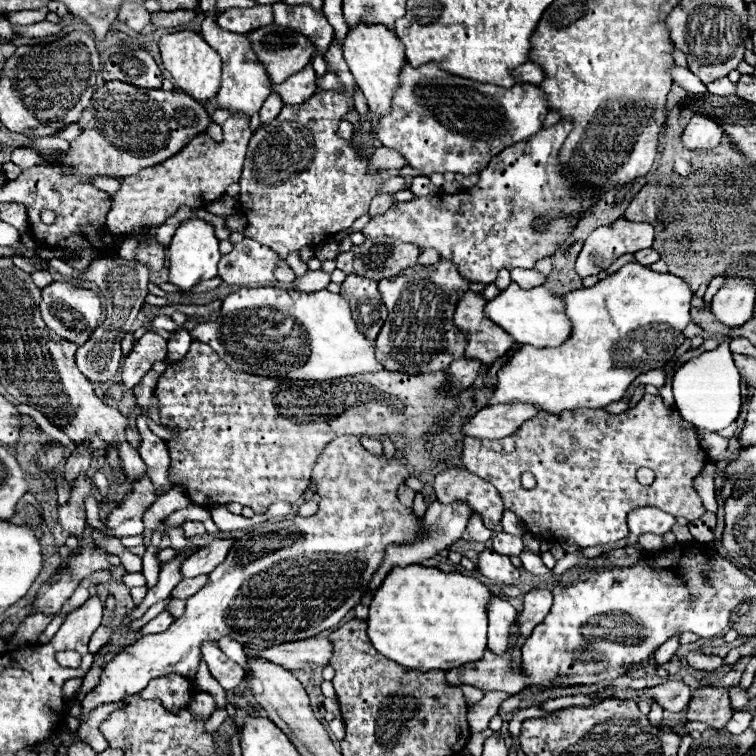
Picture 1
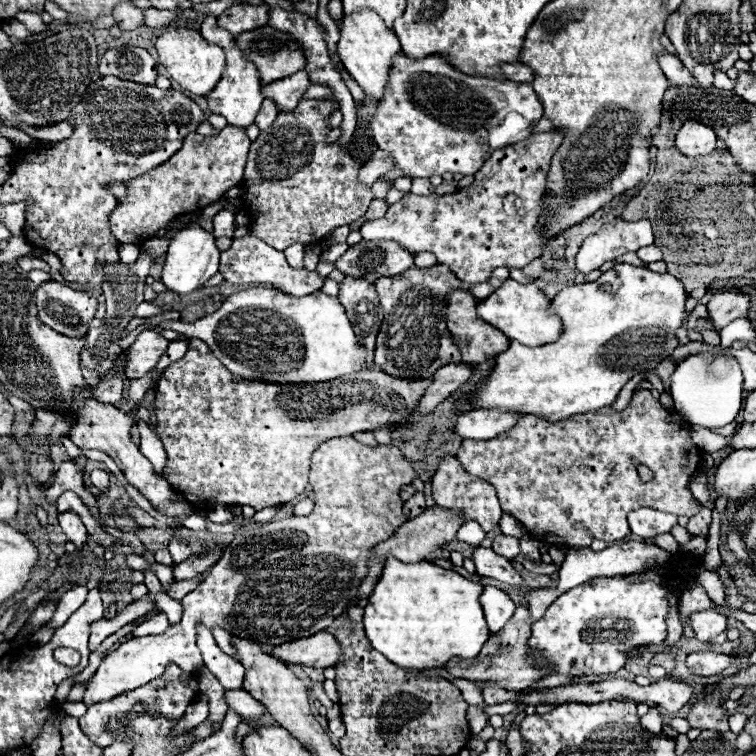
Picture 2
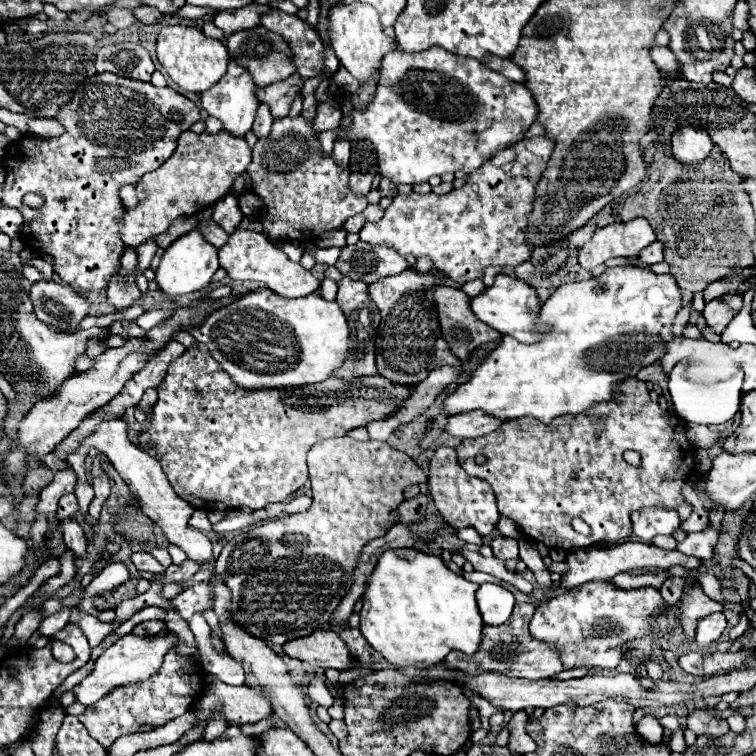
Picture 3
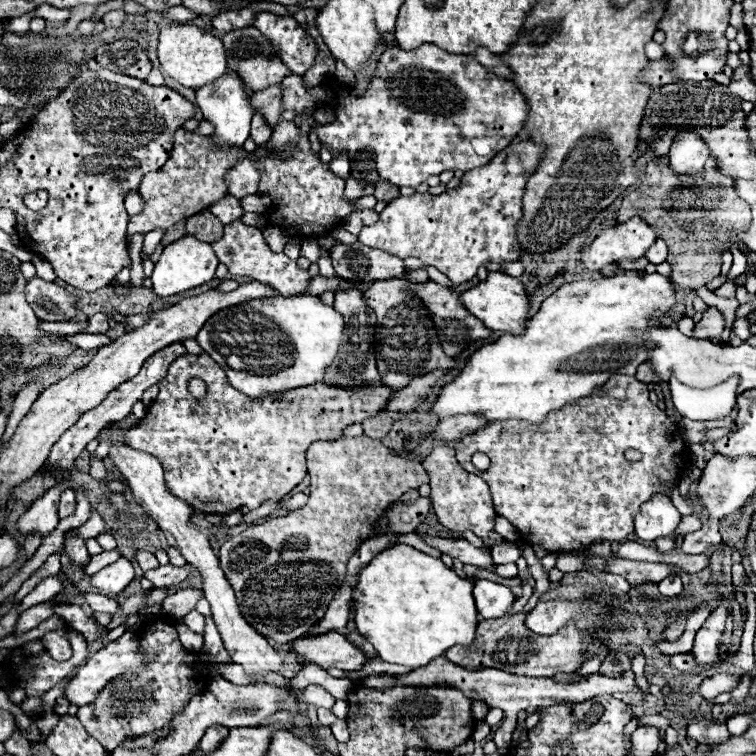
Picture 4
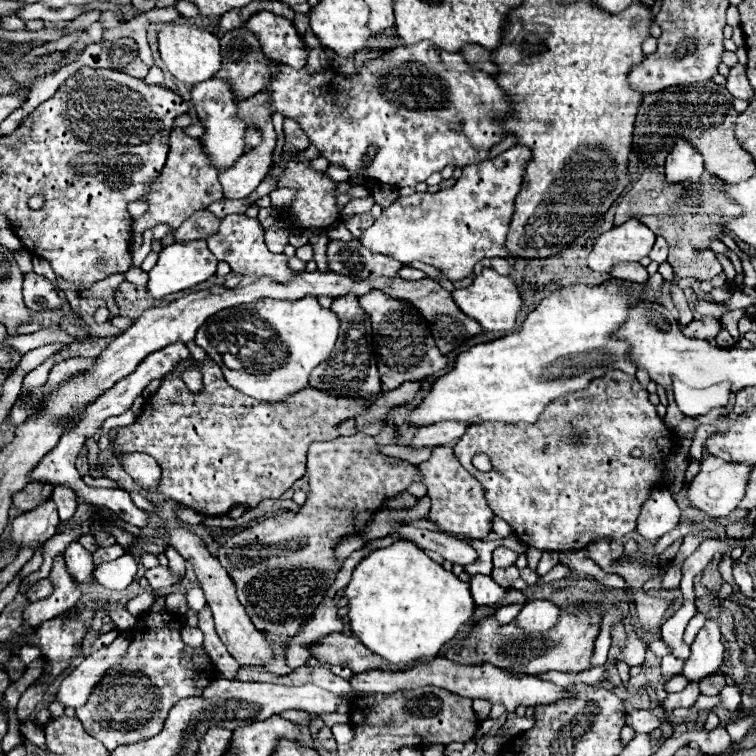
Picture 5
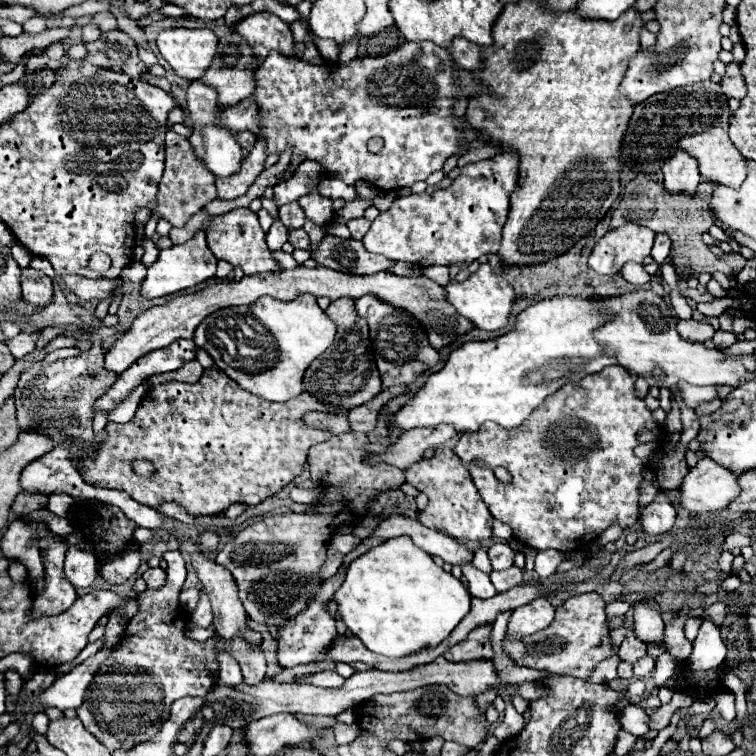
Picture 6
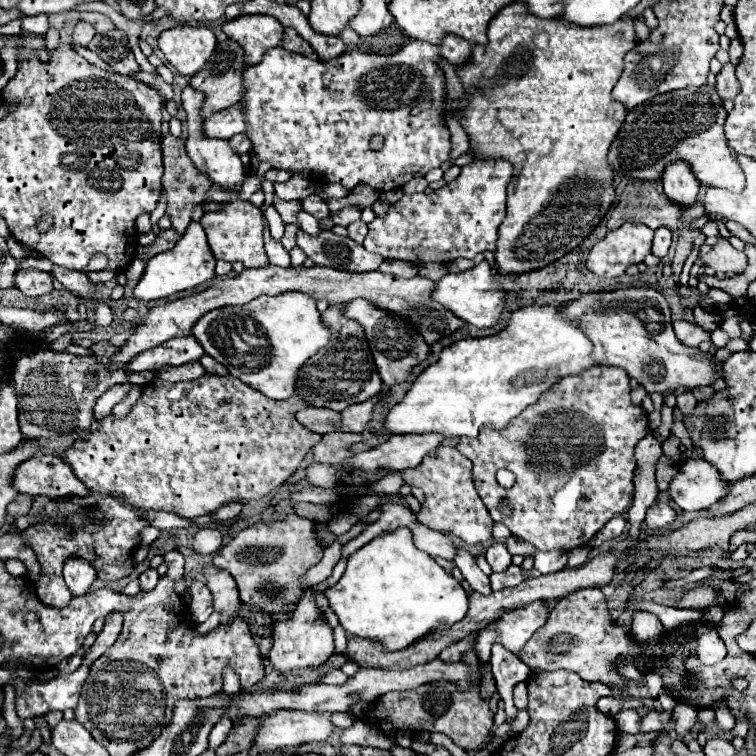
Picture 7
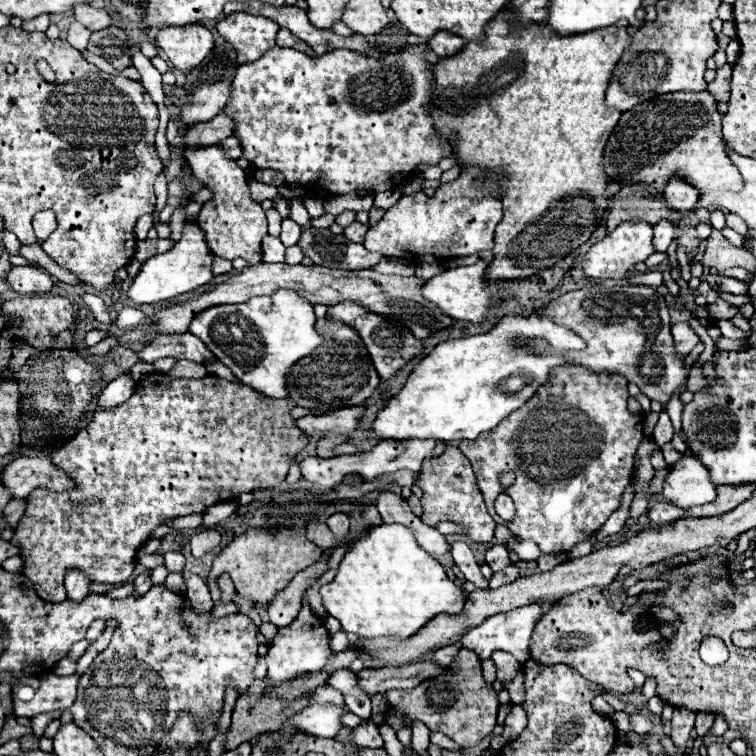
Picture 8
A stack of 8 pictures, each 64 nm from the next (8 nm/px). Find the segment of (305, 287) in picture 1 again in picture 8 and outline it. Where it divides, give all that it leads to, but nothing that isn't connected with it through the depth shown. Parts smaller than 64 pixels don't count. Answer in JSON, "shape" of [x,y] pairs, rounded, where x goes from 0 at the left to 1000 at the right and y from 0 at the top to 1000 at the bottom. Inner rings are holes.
{"shape":[[[291,190],[272,193],[270,198],[246,198],[243,201],[249,217],[259,235],[265,235],[272,249],[283,254],[278,267],[270,267],[259,296],[272,307],[275,328],[283,339],[312,344],[323,341],[331,352],[349,347],[347,344],[347,315],[354,310],[352,286],[341,267],[331,262],[331,251],[325,246],[325,228],[312,217],[312,212],[302,209]]]}

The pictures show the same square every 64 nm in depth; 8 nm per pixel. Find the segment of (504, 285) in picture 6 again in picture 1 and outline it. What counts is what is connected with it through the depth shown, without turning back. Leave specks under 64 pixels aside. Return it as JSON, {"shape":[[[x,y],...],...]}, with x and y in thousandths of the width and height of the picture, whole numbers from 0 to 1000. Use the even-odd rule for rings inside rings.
{"shape":[[[677,373],[669,384],[664,384],[661,392],[646,399],[646,405],[640,407],[640,415],[653,429],[667,434],[685,455],[701,455],[709,460],[725,460],[725,458],[735,460],[735,458],[743,458],[757,442],[757,426],[749,418],[743,392],[730,389],[720,378],[690,384],[685,376]]]}

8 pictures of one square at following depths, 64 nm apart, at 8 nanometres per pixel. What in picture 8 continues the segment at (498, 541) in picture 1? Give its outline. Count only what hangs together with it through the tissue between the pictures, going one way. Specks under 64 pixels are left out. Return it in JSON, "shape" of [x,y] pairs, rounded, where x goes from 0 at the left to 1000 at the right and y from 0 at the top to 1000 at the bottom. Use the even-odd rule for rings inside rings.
{"shape":[[[656,720],[651,725],[646,725],[643,730],[643,746],[653,754],[653,757],[661,757],[667,754],[669,749],[675,749],[675,738],[672,738],[672,728],[667,720]]]}

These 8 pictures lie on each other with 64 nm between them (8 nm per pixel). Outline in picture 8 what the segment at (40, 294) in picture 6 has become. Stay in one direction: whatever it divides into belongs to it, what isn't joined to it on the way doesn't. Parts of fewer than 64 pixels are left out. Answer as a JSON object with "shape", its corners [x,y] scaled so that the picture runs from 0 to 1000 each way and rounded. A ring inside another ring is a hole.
{"shape":[[[19,352],[11,360],[8,373],[24,389],[58,389],[66,386],[71,378],[69,365],[61,357],[42,354],[42,352]]]}

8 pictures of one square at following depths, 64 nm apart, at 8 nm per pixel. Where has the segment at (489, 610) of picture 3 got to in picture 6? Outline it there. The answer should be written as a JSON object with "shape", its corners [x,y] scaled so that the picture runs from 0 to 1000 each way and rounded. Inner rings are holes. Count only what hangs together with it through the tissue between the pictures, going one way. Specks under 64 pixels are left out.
{"shape":[[[611,746],[611,759],[619,765],[619,778],[627,791],[653,791],[659,786],[646,759],[624,751],[624,746]]]}

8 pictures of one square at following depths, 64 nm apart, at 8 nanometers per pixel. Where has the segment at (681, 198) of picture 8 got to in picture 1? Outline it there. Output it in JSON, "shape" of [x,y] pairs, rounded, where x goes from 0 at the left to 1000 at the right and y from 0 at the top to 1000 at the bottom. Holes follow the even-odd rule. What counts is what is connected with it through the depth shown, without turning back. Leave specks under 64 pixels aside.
{"shape":[[[918,151],[915,159],[905,169],[902,188],[913,198],[939,198],[950,193],[958,183],[958,175],[952,172],[950,161],[934,151]]]}

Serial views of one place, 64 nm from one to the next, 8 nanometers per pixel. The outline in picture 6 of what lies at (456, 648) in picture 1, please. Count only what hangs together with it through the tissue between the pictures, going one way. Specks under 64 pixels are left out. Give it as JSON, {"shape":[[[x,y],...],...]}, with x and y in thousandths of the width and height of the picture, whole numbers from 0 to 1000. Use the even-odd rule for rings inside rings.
{"shape":[[[526,709],[516,712],[511,720],[503,720],[463,743],[460,762],[455,772],[447,778],[442,796],[447,796],[452,823],[471,844],[476,844],[484,852],[487,860],[524,873],[590,847],[593,839],[619,812],[624,788],[606,765],[587,757],[585,749],[574,746],[574,741],[561,728],[548,722],[540,709]]]}

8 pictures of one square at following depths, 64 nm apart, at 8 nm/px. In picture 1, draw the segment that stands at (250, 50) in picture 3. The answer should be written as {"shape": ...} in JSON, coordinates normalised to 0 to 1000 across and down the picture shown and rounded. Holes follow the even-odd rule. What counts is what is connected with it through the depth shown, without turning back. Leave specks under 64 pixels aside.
{"shape":[[[354,32],[331,42],[333,63],[341,79],[352,87],[354,101],[362,111],[378,108],[386,98],[402,93],[418,69],[413,53],[394,40]]]}

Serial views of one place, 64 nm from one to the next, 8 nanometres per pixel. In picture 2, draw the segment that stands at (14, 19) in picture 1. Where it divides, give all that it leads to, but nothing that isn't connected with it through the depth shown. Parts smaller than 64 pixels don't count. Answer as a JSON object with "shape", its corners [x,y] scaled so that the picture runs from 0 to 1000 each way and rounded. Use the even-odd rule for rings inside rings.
{"shape":[[[24,19],[21,26],[29,29],[29,32],[34,32],[42,42],[56,42],[56,40],[61,40],[61,32],[56,29],[56,21],[53,21],[53,19]]]}

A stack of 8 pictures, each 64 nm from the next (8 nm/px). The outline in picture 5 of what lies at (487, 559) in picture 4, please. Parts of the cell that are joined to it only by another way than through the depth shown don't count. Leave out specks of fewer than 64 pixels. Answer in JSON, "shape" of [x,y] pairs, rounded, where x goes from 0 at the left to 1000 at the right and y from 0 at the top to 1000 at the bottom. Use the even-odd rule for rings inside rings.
{"shape":[[[529,696],[524,704],[542,712],[545,717],[550,717],[553,722],[558,722],[563,728],[585,733],[590,741],[595,741],[601,746],[616,749],[616,746],[627,746],[632,741],[630,728],[616,714],[606,714],[587,704],[569,704],[569,701],[558,701],[550,696]]]}

